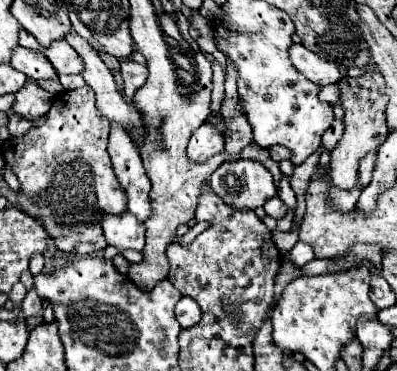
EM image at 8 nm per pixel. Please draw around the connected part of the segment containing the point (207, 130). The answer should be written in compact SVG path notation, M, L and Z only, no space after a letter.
M206 121L190 137L188 159L192 159L192 161L204 161L204 159L214 157L222 149L224 149L224 133L220 131L218 125Z

